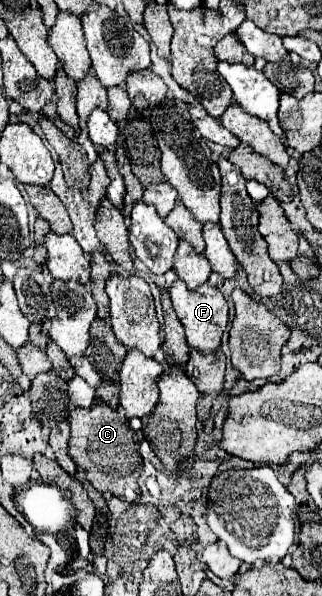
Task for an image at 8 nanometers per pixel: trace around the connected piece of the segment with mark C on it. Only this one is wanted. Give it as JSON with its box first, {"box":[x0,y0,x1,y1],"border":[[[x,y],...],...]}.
{"box":[67,402,143,502],"border":[[[99,402],[91,408],[77,408],[67,418],[71,426],[69,438],[69,456],[75,464],[85,470],[87,480],[99,492],[111,492],[113,496],[133,502],[141,496],[139,488],[139,474],[141,470],[115,470],[115,466],[143,466],[143,458],[139,454],[139,442],[135,432],[129,428],[129,420],[119,412],[109,408],[107,404]]]}

